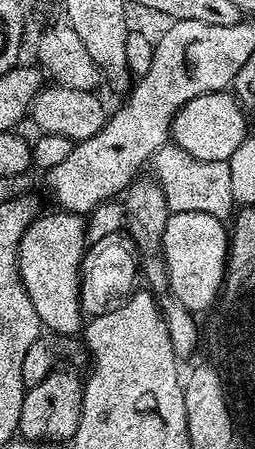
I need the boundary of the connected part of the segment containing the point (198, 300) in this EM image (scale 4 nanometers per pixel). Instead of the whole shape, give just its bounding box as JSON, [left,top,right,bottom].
[161,212,229,314]

